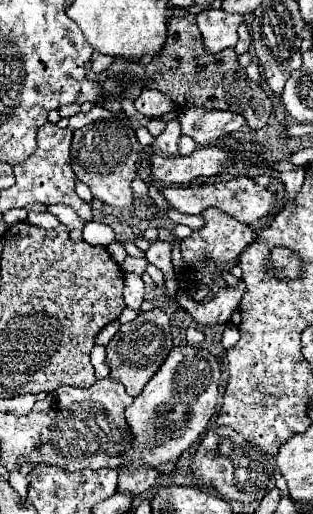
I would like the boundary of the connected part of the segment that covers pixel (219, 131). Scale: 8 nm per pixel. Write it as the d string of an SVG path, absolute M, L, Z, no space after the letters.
M191 108L179 114L183 134L195 138L197 144L215 144L219 136L233 134L243 128L245 118L237 112Z

